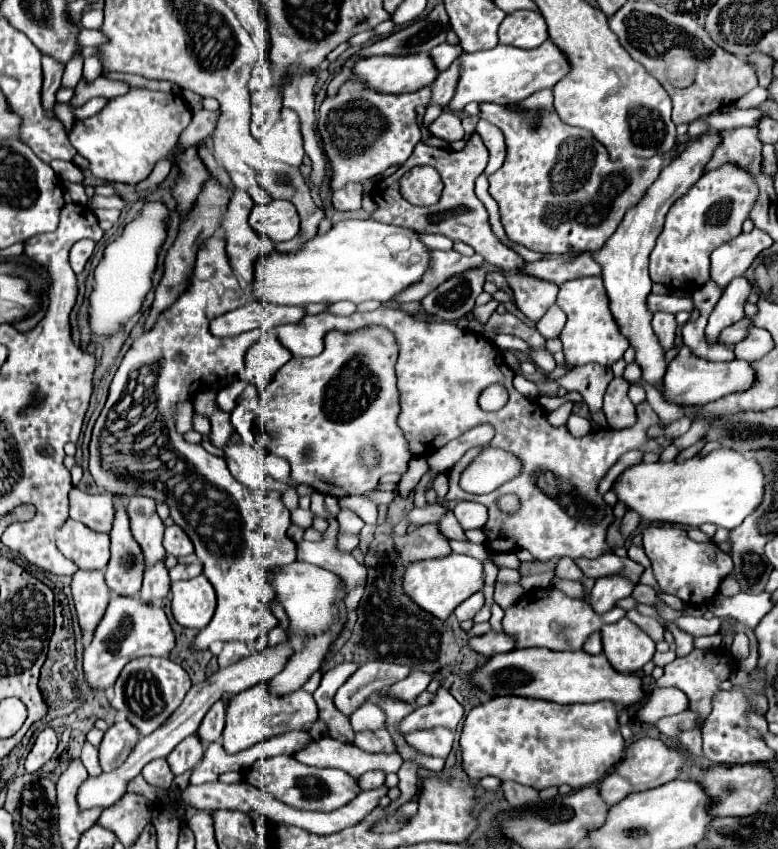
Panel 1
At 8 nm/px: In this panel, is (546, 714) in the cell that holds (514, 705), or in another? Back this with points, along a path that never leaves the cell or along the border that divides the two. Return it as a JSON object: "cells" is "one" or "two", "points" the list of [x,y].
{"cells":"one","points":[[528,707],[547,711]]}

